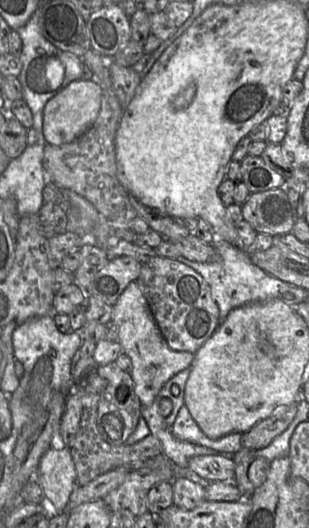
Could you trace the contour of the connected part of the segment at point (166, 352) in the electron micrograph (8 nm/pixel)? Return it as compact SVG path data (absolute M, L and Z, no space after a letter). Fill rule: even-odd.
M136 281L124 289L112 307L112 321L118 328L118 343L131 359L130 375L142 406L152 403L161 388L177 373L191 367L194 354L172 350L156 325L147 300Z

